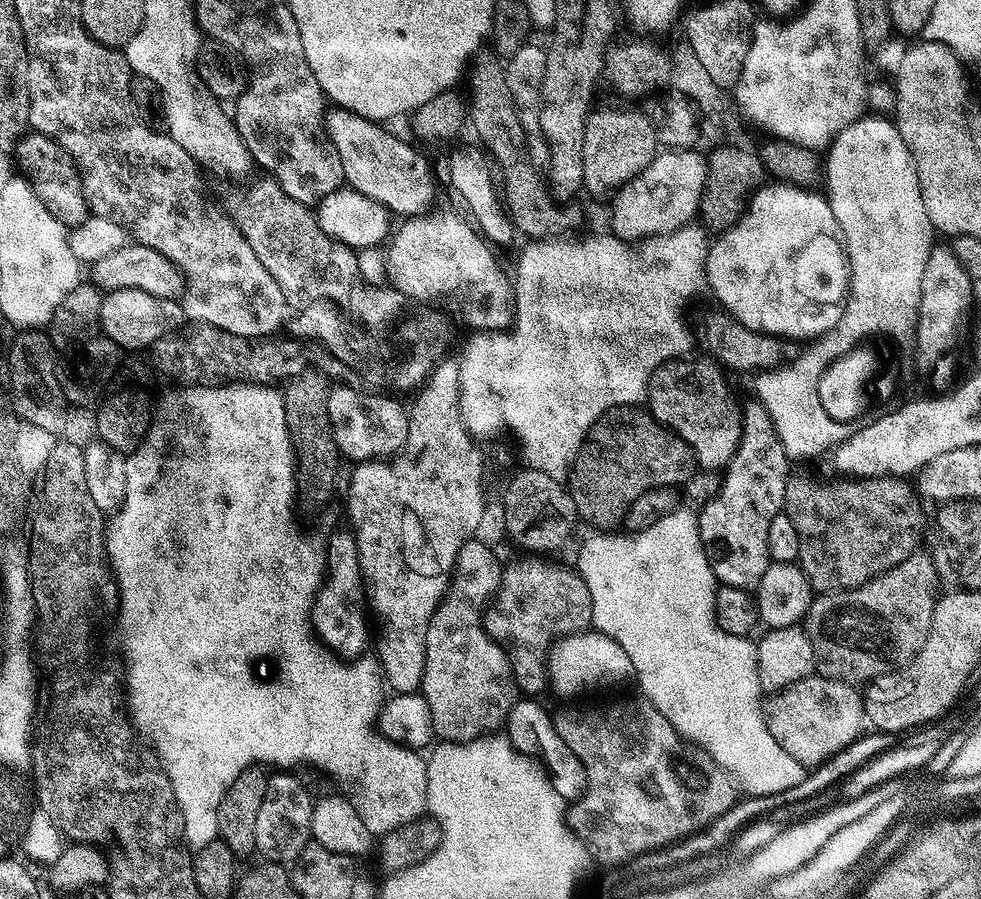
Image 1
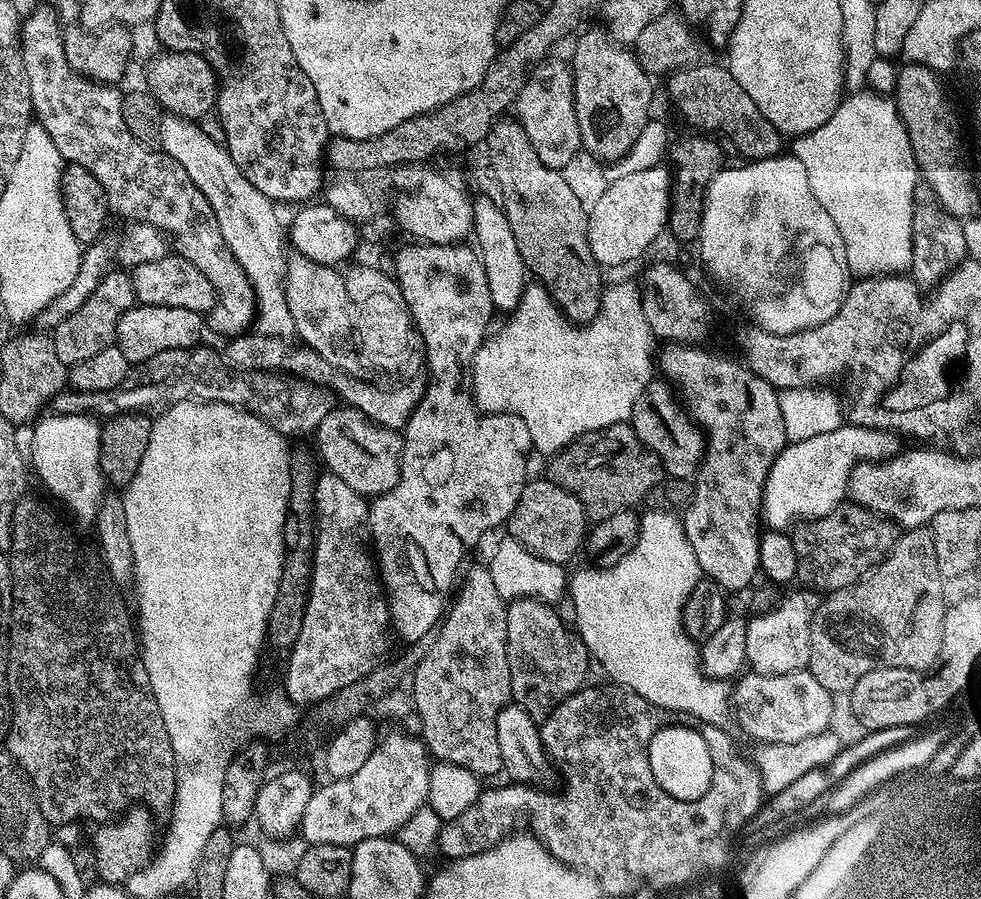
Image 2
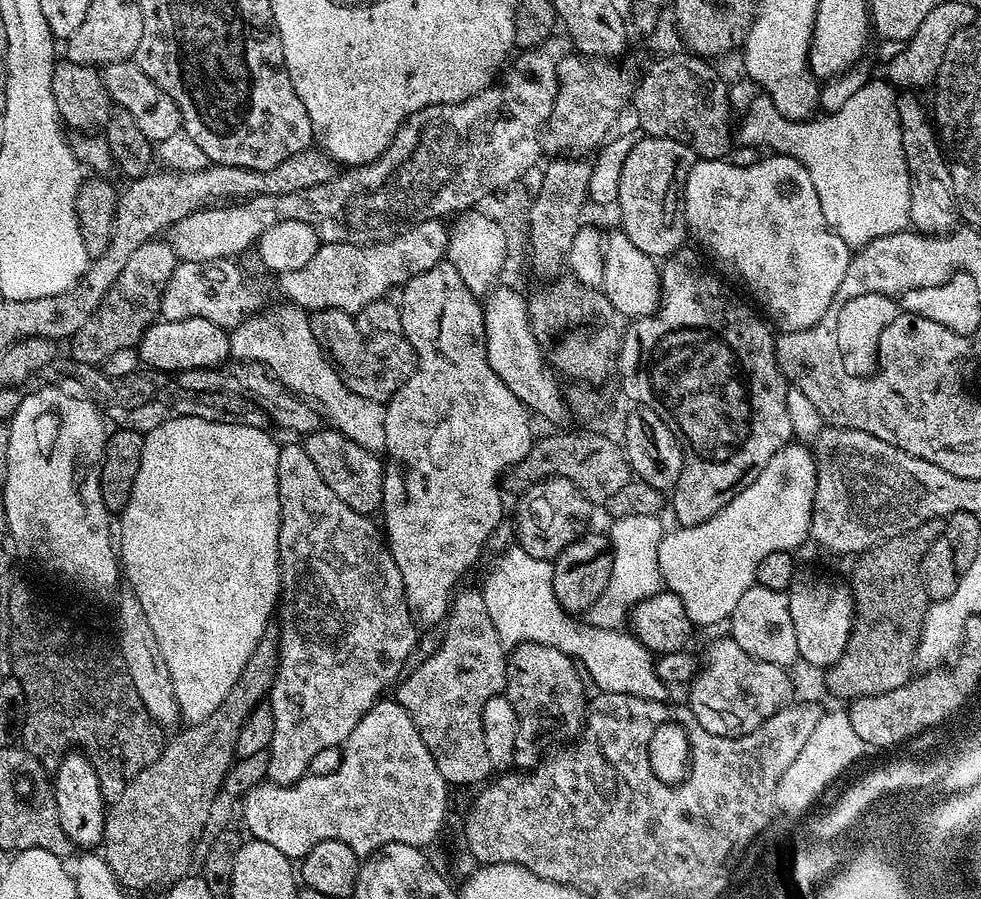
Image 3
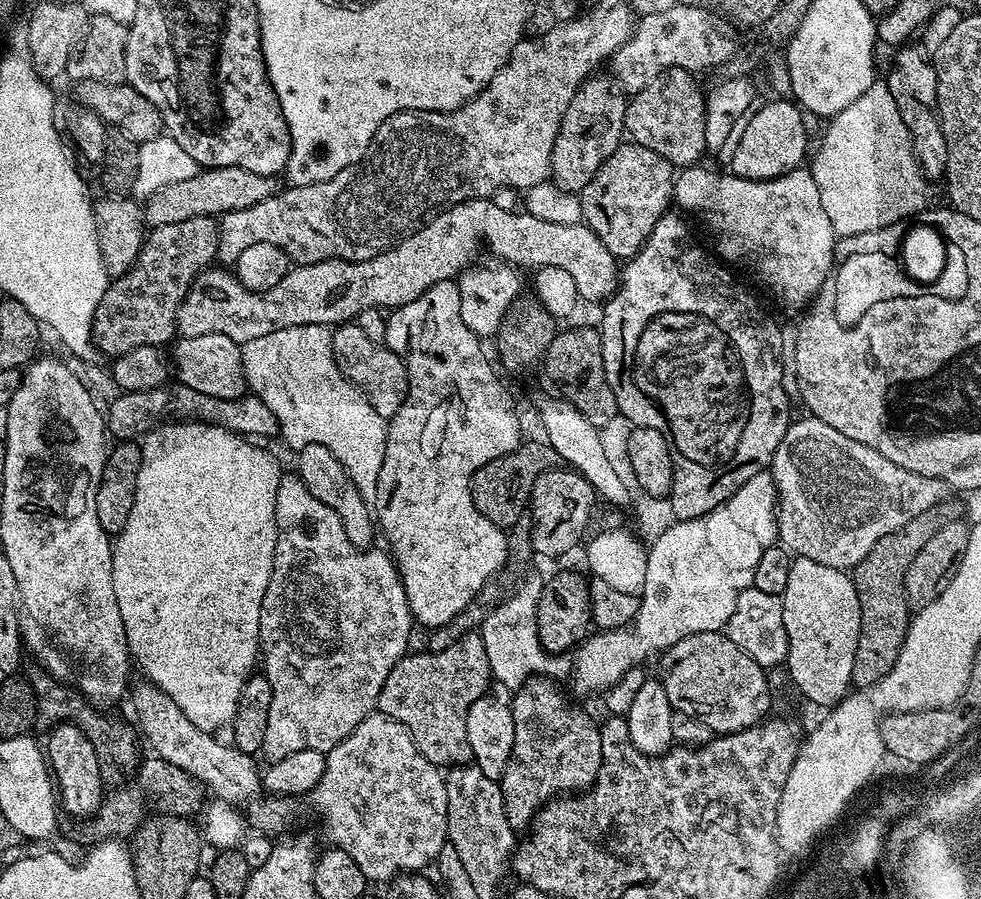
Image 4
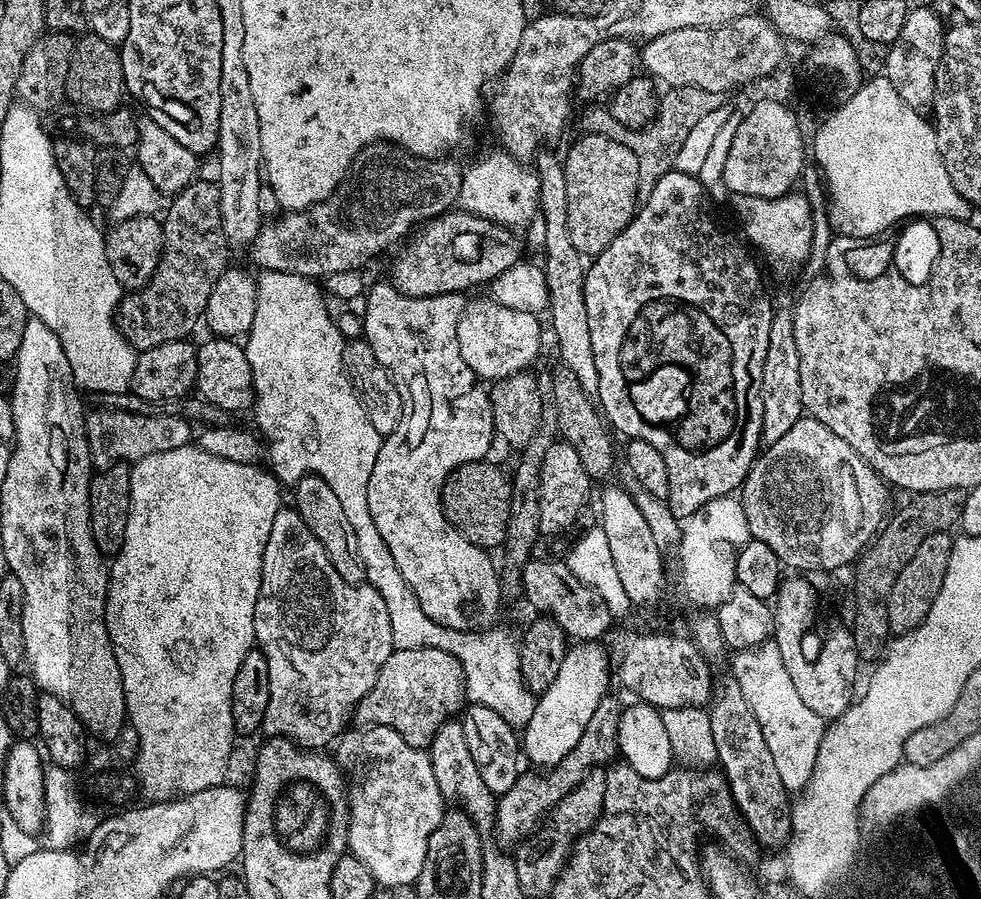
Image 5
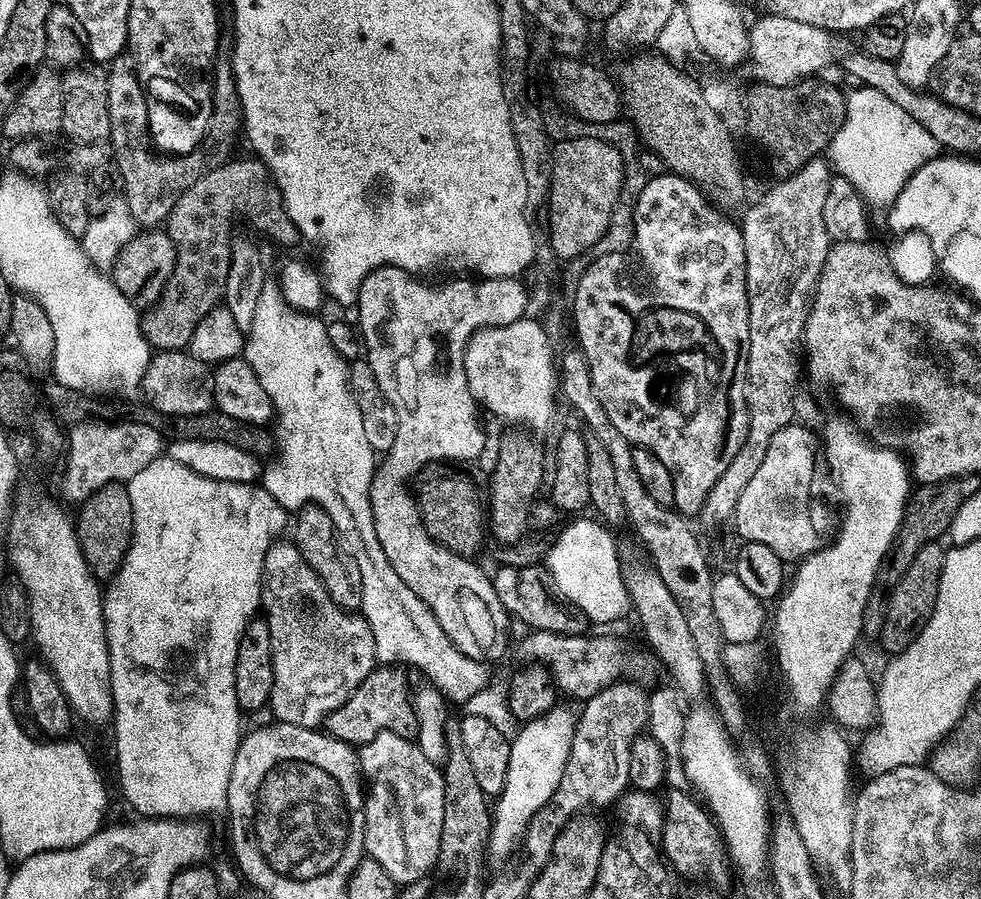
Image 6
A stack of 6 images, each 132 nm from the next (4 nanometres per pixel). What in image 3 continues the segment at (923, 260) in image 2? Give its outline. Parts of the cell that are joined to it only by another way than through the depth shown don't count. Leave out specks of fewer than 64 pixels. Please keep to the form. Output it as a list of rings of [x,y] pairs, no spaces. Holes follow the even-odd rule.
[[[904,90],[896,97],[896,109],[902,130],[902,146],[906,166],[910,174],[910,214],[911,227],[925,236],[943,236],[958,224],[956,195],[952,165],[946,159],[946,152],[938,143],[938,132],[930,119],[930,112],[924,109],[917,93]]]

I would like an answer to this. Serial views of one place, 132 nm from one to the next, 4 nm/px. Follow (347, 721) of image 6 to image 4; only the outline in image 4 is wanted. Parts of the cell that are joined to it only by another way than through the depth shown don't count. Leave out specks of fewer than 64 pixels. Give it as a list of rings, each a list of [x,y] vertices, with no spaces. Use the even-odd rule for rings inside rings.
[[[479,631],[470,632],[463,636],[454,646],[441,652],[431,653],[427,650],[413,651],[404,657],[386,674],[386,682],[382,682],[382,690],[378,694],[377,709],[383,716],[394,718],[410,730],[414,738],[414,746],[428,759],[431,764],[441,770],[449,770],[457,765],[473,763],[470,750],[470,738],[466,738],[466,714],[478,698],[489,691],[488,684],[493,683],[490,670],[490,658],[486,658],[486,646],[482,642]]]

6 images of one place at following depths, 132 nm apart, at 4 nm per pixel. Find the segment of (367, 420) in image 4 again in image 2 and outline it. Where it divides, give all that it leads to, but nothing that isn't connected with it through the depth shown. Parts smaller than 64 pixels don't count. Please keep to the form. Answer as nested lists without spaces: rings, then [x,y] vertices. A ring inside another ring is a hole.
[[[165,115],[160,121],[159,147],[190,174],[191,182],[209,200],[222,237],[256,292],[255,331],[268,336],[295,337],[294,318],[290,318],[290,306],[286,304],[284,293],[284,275],[288,269],[288,256],[284,252],[286,228],[280,225],[277,205],[238,170],[223,143],[219,139],[211,140],[200,126],[178,116]]]

